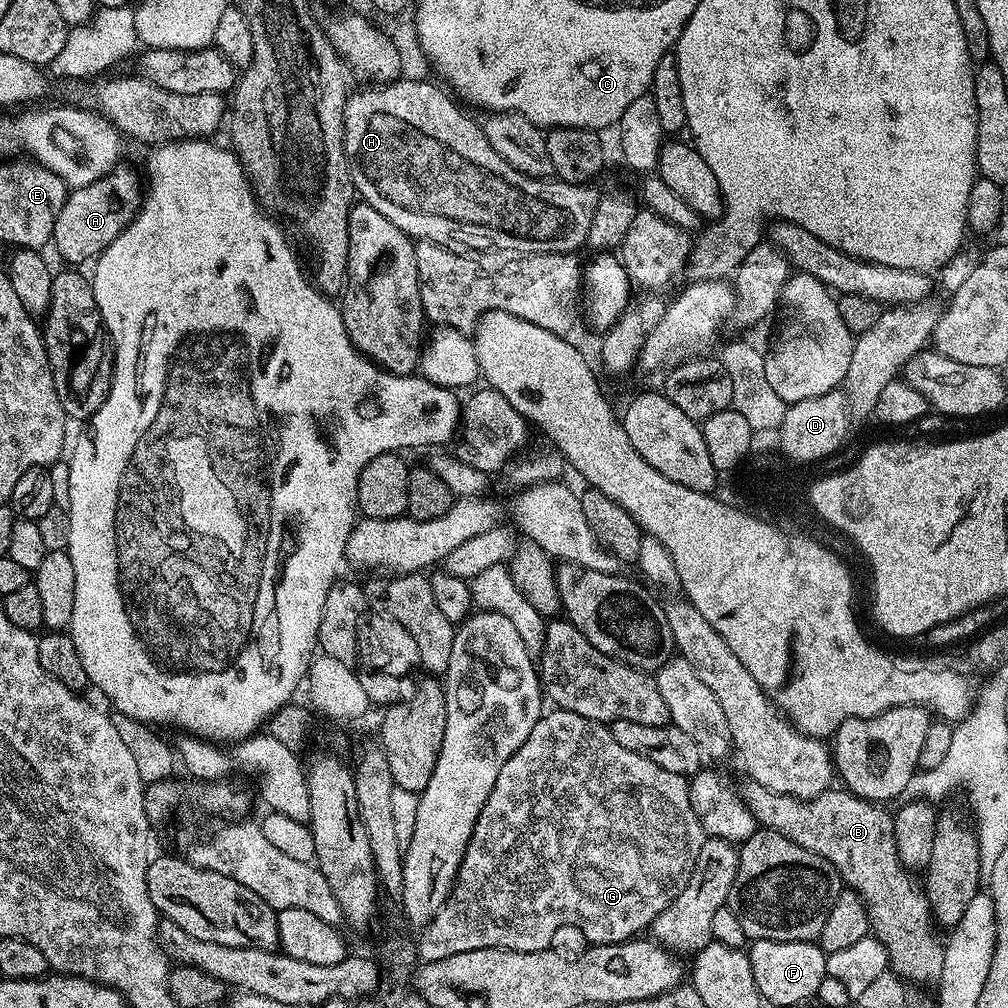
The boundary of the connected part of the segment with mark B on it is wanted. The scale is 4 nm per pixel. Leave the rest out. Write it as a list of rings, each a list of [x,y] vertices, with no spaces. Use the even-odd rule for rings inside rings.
[[[745,779],[743,783],[744,785],[741,783],[738,788],[740,797],[746,802],[750,814],[754,814],[759,827],[774,830],[790,838],[792,842],[798,842],[798,846],[806,846],[806,850],[814,850],[814,854],[826,858],[826,862],[834,866],[841,881],[862,898],[866,906],[871,935],[877,936],[886,946],[891,971],[895,972],[900,979],[907,980],[912,986],[917,986],[916,984],[938,985],[942,978],[944,952],[942,936],[939,936],[941,933],[934,923],[932,907],[921,881],[917,877],[915,880],[912,877],[915,875],[905,868],[898,858],[898,846],[892,821],[893,813],[884,809],[887,807],[871,800],[863,800],[861,796],[856,796],[840,786],[833,786],[812,800],[799,800],[793,796],[778,794],[753,780]]]

